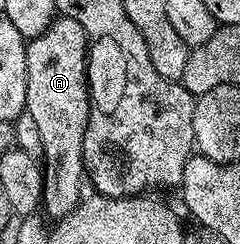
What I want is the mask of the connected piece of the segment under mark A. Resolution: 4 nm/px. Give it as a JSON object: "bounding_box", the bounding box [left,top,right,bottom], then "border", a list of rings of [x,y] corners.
{"bounding_box":[25,18,90,220],"border":[[[55,18],[51,27],[49,27],[43,35],[29,40],[26,45],[26,109],[25,112],[32,115],[33,120],[37,122],[37,128],[41,136],[41,144],[44,145],[44,167],[48,182],[43,188],[44,209],[53,217],[53,220],[63,219],[69,211],[72,210],[77,203],[83,198],[82,183],[84,187],[84,168],[82,166],[82,146],[84,145],[84,129],[88,125],[88,117],[90,116],[90,88],[86,81],[86,61],[88,58],[88,44],[86,34],[84,33],[84,25],[80,25],[80,21],[72,21],[71,19]]]}

